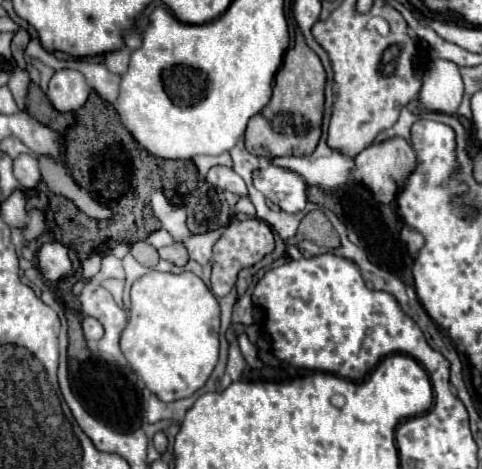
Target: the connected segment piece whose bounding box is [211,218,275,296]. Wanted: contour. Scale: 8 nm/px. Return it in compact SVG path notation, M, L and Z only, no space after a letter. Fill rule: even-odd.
M249 218L245 222L233 220L225 228L221 238L215 242L215 246L213 246L213 260L215 260L213 274L211 274L211 290L213 290L213 294L215 296L227 296L233 290L233 286L235 286L237 272L241 268L257 264L267 254L271 254L273 248L275 248L273 232L271 232L271 228L263 220L257 220L257 218Z

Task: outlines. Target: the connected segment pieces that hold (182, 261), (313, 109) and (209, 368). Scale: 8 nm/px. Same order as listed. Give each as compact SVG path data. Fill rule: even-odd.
M173 244L173 246L165 246L165 248L159 248L159 256L175 266L185 266L189 262L189 254L185 250L185 246L181 244Z
M295 32L293 44L287 48L283 66L275 76L273 96L269 104L249 120L245 132L245 146L251 154L263 158L277 156L309 156L319 138L321 138L321 118L323 118L323 88L325 88L325 70L317 54L309 50L301 32Z
M151 270L141 276L131 288L131 312L125 330L121 332L121 352L127 358L133 372L145 382L145 386L163 402L175 402L191 396L205 386L219 358L219 304L209 288L191 272L171 274Z

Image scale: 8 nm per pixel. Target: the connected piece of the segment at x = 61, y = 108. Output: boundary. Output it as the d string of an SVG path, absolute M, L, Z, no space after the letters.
M57 70L49 80L47 98L57 112L75 112L89 98L85 76L77 70Z

